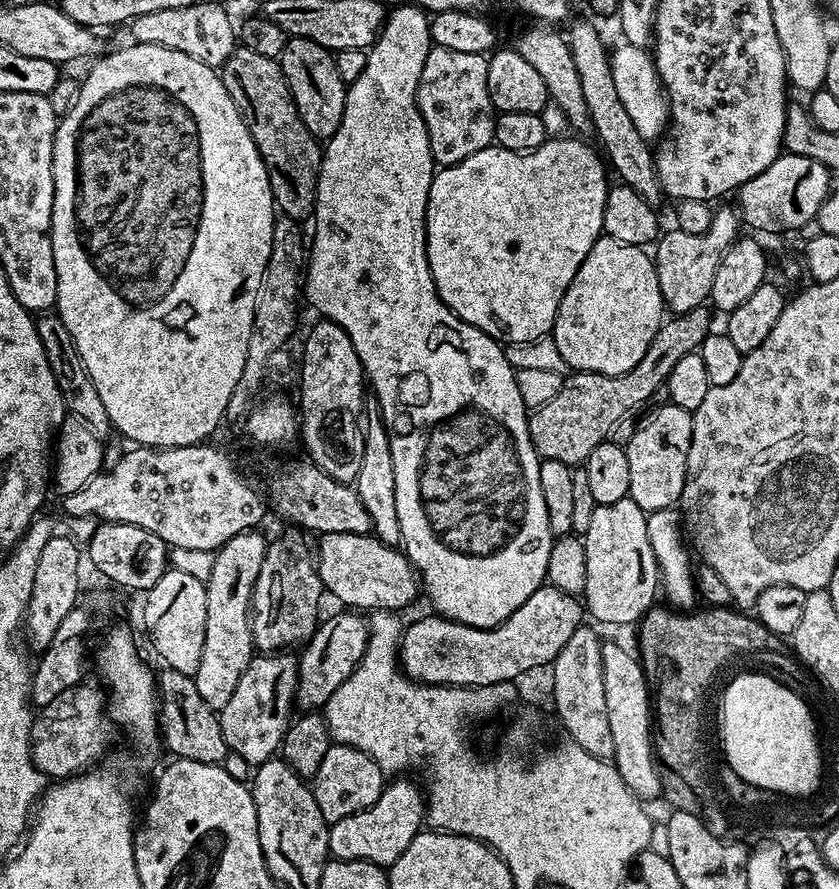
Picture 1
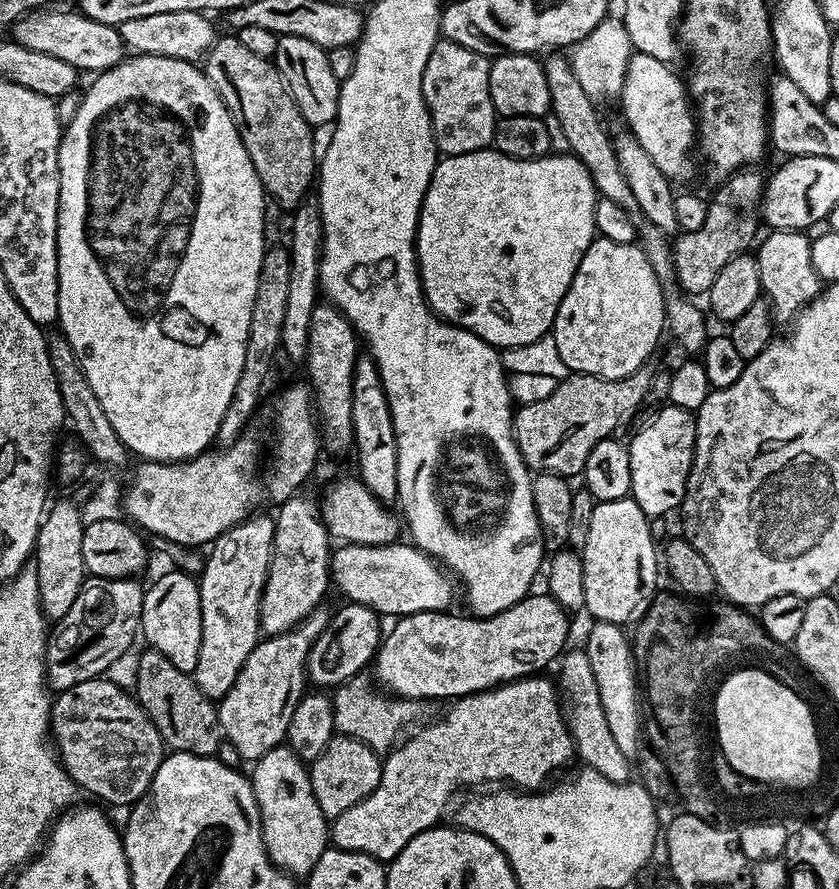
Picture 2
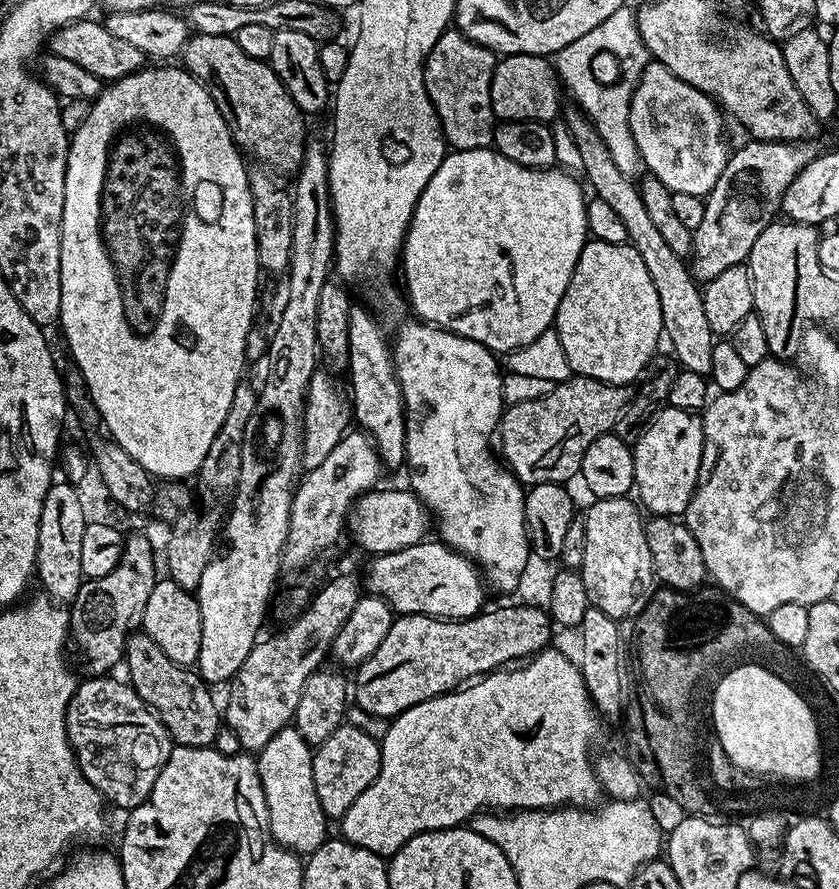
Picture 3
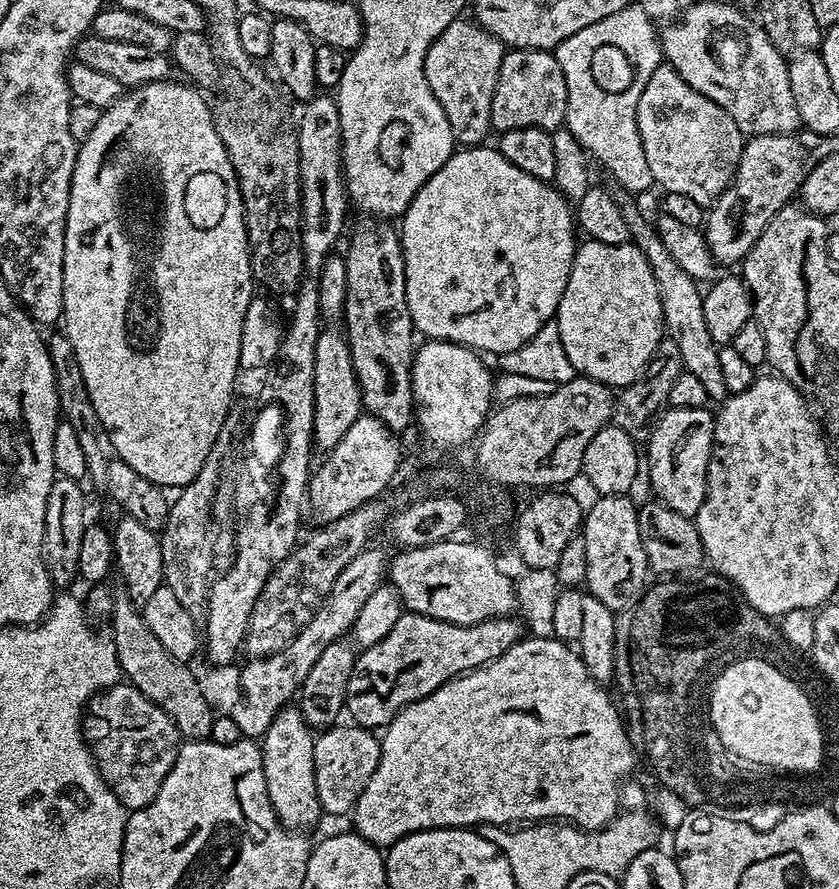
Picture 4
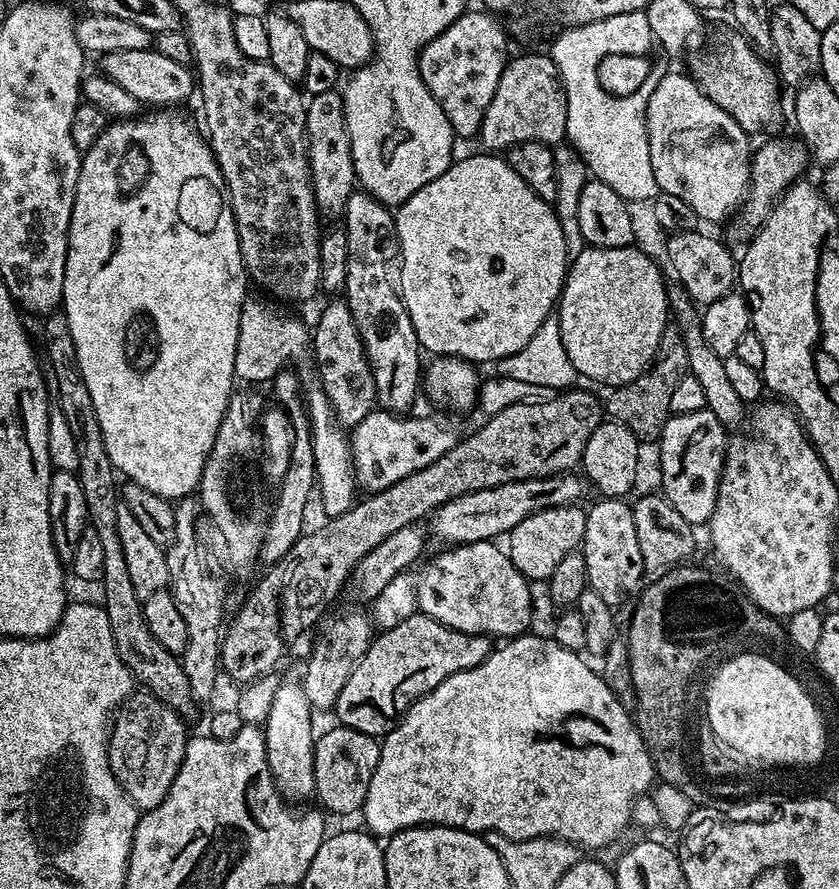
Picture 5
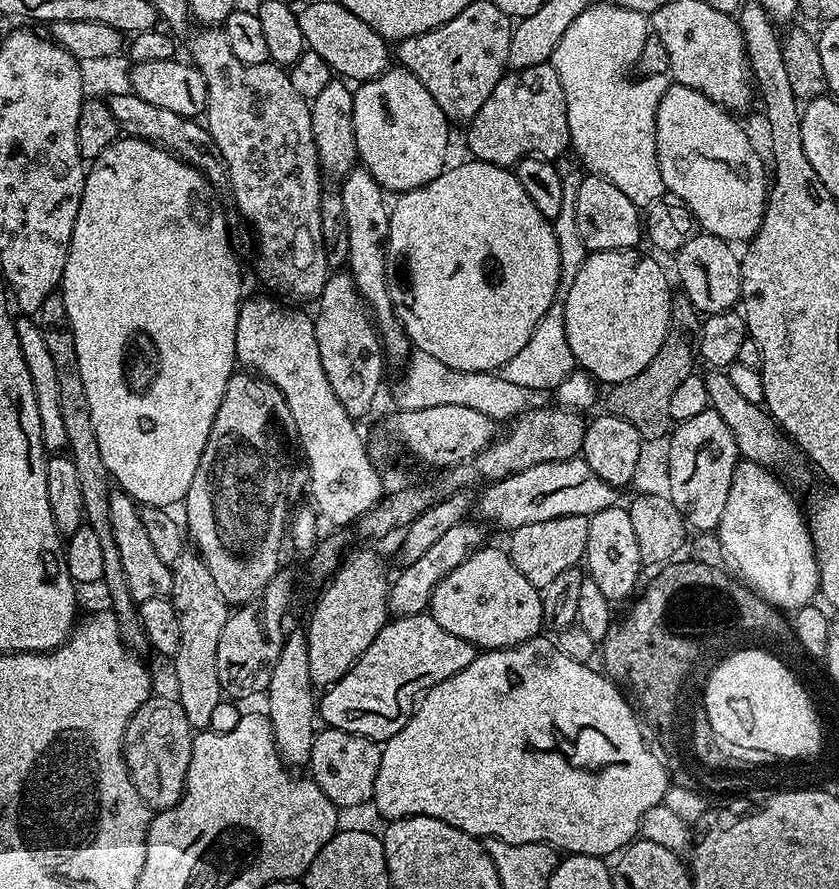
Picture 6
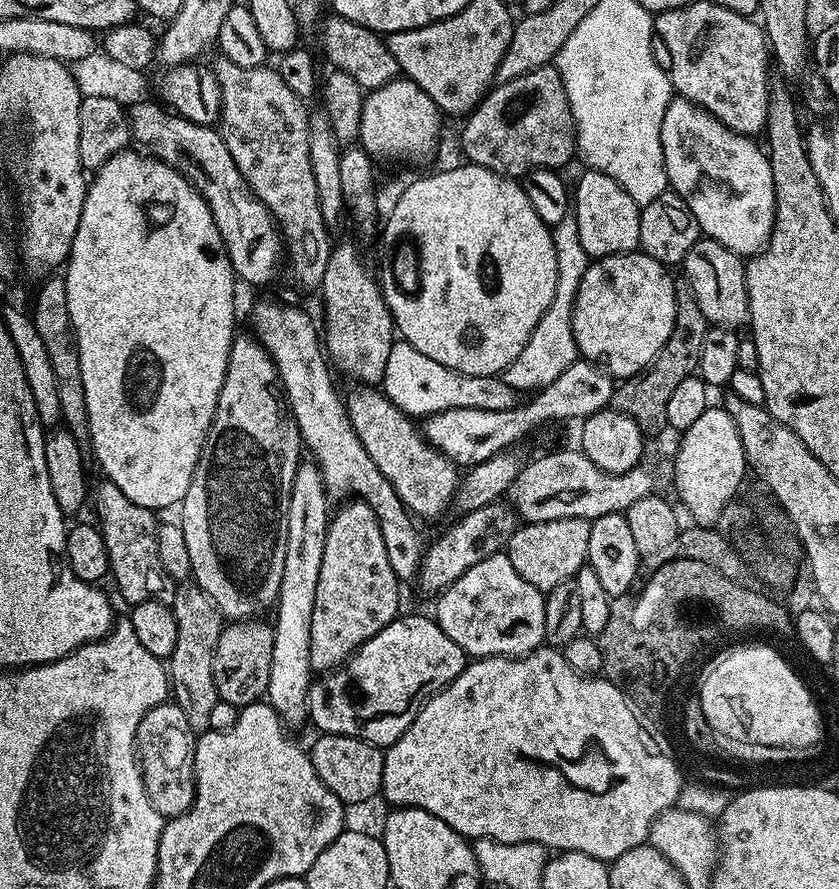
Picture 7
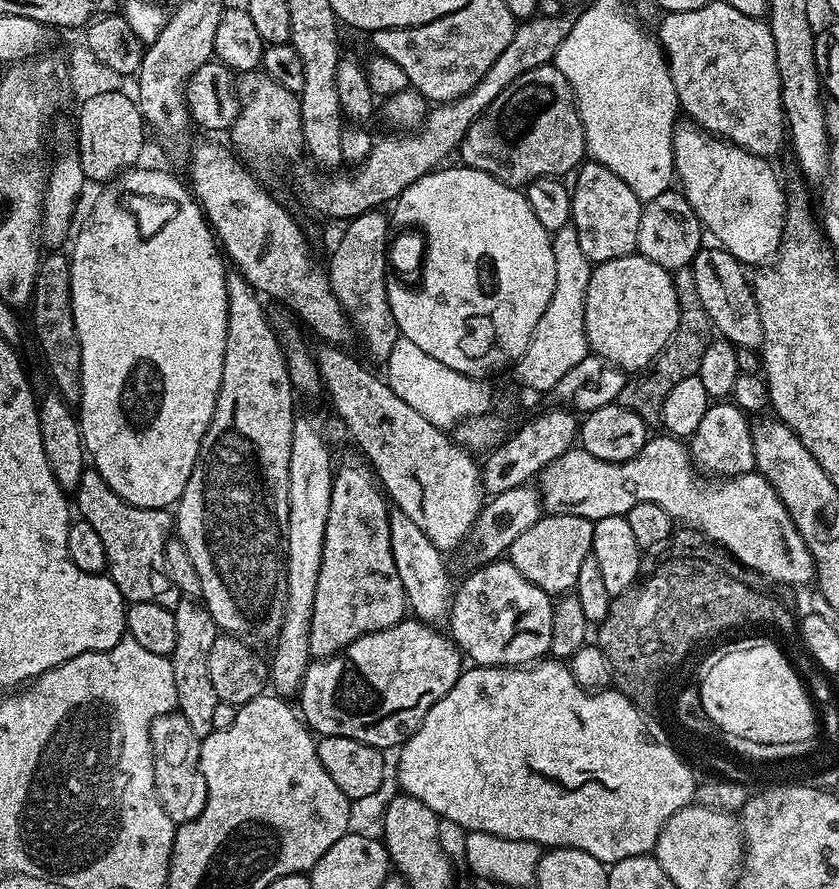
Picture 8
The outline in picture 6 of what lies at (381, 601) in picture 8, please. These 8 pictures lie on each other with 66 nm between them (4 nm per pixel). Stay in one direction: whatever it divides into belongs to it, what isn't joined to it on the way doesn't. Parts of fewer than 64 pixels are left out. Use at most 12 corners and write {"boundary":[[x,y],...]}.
{"boundary":[[345,555],[306,627],[313,685],[336,684],[390,619],[390,572]]}

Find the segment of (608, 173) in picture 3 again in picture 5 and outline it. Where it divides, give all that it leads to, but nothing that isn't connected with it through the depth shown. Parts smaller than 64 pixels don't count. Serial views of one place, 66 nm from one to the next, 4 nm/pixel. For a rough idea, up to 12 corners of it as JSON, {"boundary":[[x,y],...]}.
{"boundary":[[683,288],[668,306],[686,342],[689,373],[725,429],[745,423],[746,401],[706,346],[701,313]]}

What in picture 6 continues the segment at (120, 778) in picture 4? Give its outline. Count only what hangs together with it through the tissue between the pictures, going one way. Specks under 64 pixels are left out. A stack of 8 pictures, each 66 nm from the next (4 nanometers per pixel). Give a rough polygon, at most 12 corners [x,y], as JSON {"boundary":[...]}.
{"boundary":[[149,696],[124,765],[149,810],[184,793],[194,730],[180,701]]}

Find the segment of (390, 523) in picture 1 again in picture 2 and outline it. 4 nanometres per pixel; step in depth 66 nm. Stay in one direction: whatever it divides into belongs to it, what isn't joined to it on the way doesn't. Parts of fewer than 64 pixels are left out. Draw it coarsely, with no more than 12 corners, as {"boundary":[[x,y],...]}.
{"boundary":[[371,356],[352,375],[359,480],[388,506],[398,497],[390,402]]}

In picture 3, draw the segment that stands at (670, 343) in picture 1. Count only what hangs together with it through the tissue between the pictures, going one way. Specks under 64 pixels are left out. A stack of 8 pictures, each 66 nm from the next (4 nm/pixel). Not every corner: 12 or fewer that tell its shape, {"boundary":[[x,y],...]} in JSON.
{"boundary":[[574,374],[507,405],[498,448],[525,486],[568,482],[630,399]]}

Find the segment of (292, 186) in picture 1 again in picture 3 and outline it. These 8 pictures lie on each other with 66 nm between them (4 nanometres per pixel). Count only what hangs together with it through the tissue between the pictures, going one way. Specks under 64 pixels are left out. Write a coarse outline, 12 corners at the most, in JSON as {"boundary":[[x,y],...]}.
{"boundary":[[198,32],[182,64],[233,140],[295,174],[306,116],[269,61]]}

